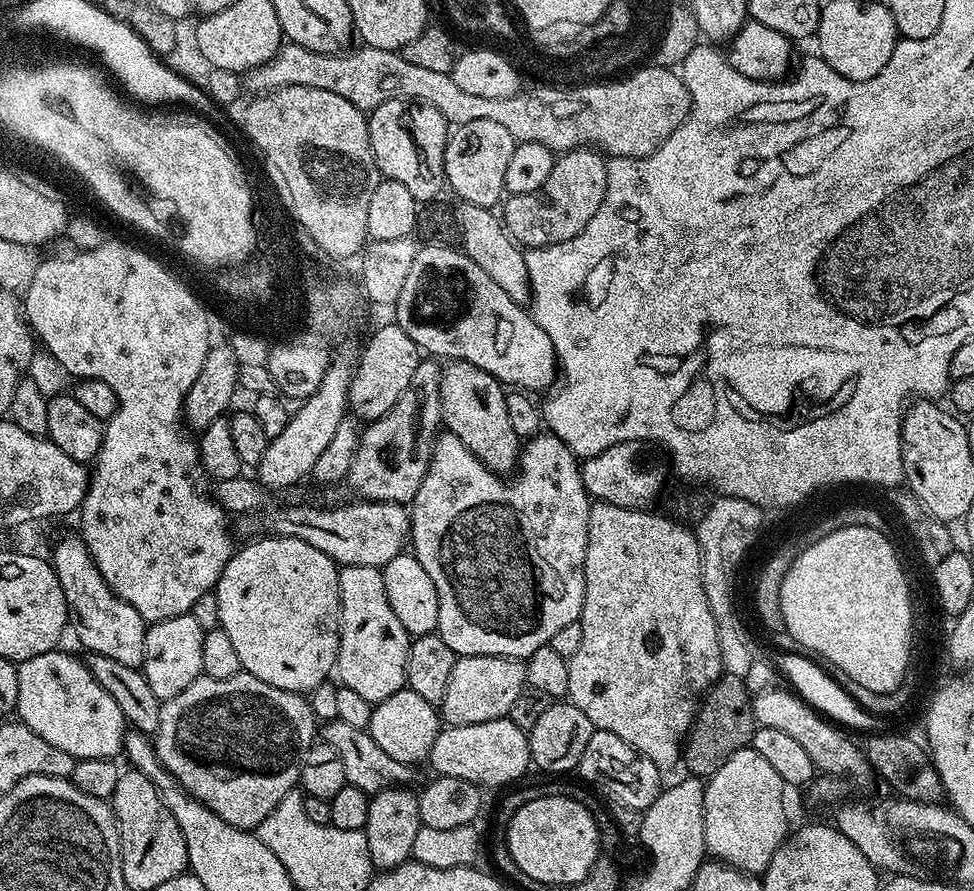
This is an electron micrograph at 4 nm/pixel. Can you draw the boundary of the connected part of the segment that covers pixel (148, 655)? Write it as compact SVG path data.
M191 614L157 620L147 625L142 671L146 682L150 682L150 690L154 690L161 702L182 694L190 682L200 679L204 671L202 642L205 631Z

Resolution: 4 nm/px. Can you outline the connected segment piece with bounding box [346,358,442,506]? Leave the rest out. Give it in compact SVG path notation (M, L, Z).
M421 359L414 370L412 387L385 416L371 421L361 431L354 462L350 462L347 487L357 492L360 500L377 500L391 504L411 505L432 457L433 443L441 431L440 419L440 369L435 359Z

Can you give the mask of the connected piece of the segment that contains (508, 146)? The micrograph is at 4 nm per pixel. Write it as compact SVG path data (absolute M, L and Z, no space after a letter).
M475 120L453 127L444 151L447 187L452 187L465 204L495 209L505 199L506 169L517 143L510 130L506 130L499 122Z

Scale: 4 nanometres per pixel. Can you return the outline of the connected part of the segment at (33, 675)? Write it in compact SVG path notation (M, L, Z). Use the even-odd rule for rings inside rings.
M53 650L19 661L16 670L18 702L15 711L19 723L34 730L38 738L46 738L50 746L66 750L66 754L70 754L76 761L119 757L124 747L126 721L122 710L118 710L118 702L114 702L114 698L102 690L83 659L60 651Z

